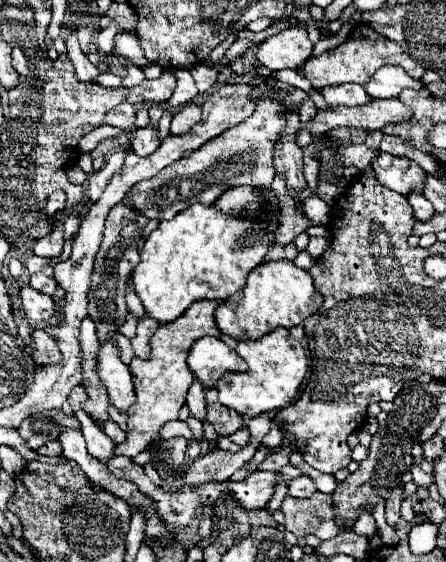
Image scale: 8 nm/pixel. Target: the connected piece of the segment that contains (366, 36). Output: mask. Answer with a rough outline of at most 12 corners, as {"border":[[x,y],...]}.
{"border":[[356,25],[348,41],[304,65],[316,91],[364,85],[384,65],[424,75],[400,45]]}

